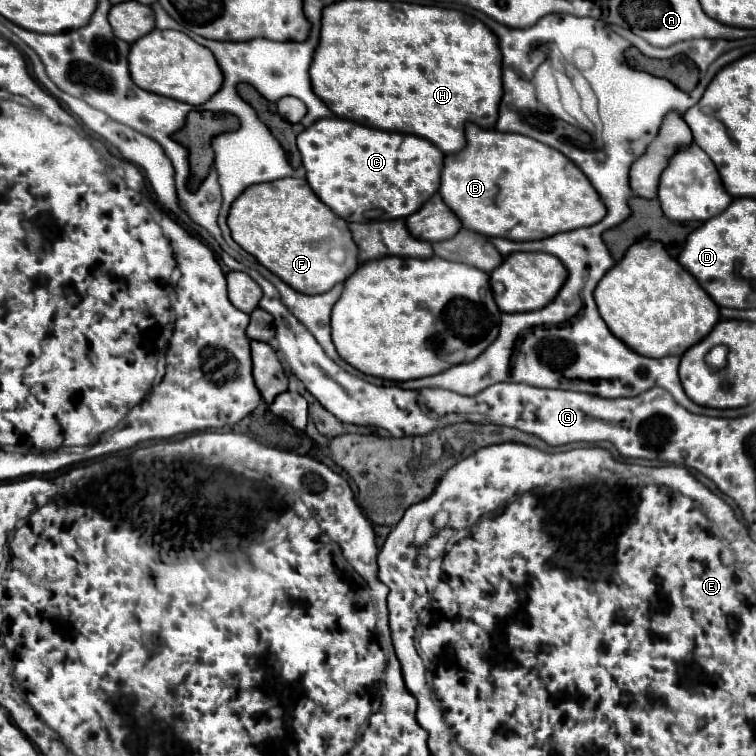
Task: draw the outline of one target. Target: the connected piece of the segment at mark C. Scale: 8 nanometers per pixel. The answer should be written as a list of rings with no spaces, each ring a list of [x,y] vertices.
[[[341,117],[315,121],[297,137],[297,147],[315,195],[347,221],[367,221],[369,209],[381,209],[389,219],[409,217],[437,193],[445,157],[423,137],[389,133]]]

